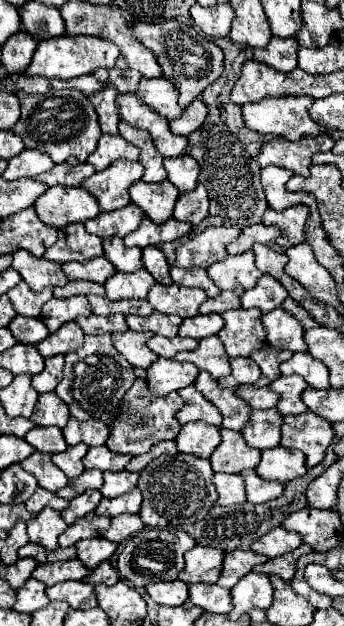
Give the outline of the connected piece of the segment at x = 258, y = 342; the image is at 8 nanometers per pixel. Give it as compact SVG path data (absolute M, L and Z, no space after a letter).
M238 308L224 312L224 328L218 332L228 356L250 356L252 352L266 346L266 332L260 320L262 312L258 308Z

